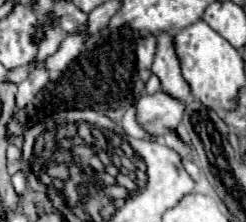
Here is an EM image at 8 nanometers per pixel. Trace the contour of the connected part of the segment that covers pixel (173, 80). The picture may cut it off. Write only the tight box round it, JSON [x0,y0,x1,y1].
[153,34,191,102]

